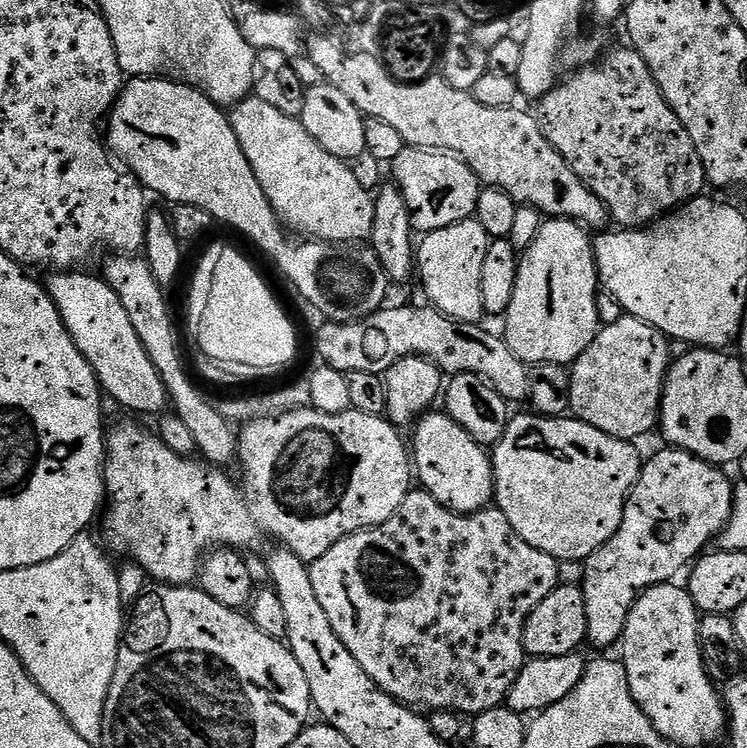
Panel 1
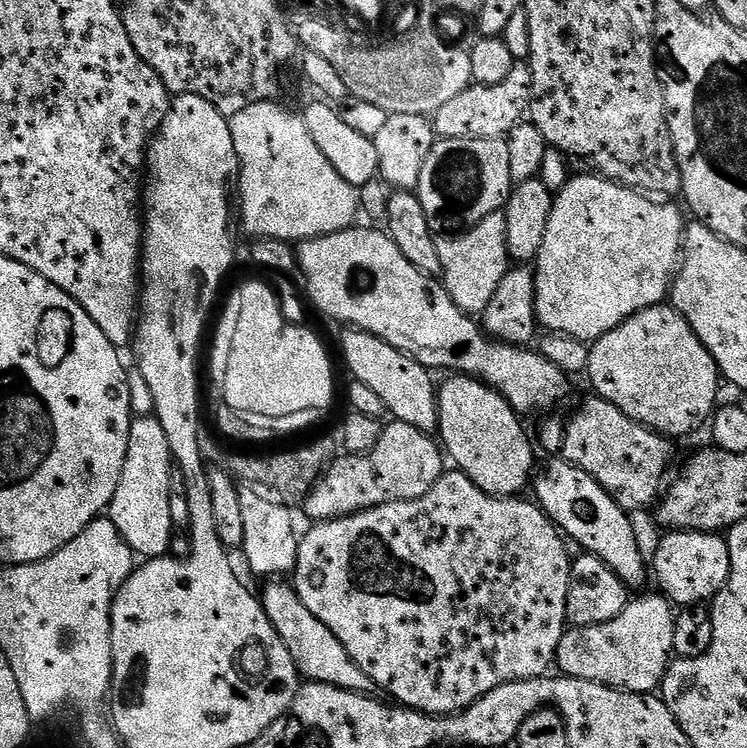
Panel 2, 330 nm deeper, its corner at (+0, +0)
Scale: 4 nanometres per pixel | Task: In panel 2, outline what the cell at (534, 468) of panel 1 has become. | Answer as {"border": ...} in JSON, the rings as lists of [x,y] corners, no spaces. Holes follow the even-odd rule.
{"border":[[[452,374],[447,377],[445,384],[439,385],[436,393],[438,402],[438,440],[446,453],[447,459],[452,460],[459,471],[465,472],[477,486],[491,496],[516,498],[521,495],[524,487],[529,487],[537,467],[536,456],[532,453],[532,444],[520,425],[521,417],[508,405],[508,399],[500,395],[494,388],[489,388],[483,380],[473,378],[468,374]]]}

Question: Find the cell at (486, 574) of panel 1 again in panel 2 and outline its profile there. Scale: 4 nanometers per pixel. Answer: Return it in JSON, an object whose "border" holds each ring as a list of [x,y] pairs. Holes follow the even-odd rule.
{"border":[[[448,470],[422,498],[390,502],[364,512],[355,512],[340,520],[313,523],[312,529],[299,537],[300,549],[294,573],[297,596],[319,622],[324,622],[334,632],[350,658],[373,680],[377,689],[385,688],[395,703],[416,712],[425,712],[428,716],[450,716],[454,712],[461,712],[506,682],[545,675],[553,667],[556,651],[566,631],[566,598],[570,590],[573,560],[566,554],[560,529],[552,523],[539,503],[524,499],[491,496],[482,491],[465,472]]]}

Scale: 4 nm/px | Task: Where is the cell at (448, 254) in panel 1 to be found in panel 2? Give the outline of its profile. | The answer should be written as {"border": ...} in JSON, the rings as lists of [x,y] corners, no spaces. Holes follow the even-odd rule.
{"border":[[[503,211],[482,218],[482,222],[478,222],[466,232],[439,237],[436,241],[436,249],[440,259],[440,276],[444,290],[450,294],[454,306],[458,306],[465,314],[484,313],[486,306],[490,306],[490,298],[494,298],[494,290],[498,290],[498,282],[502,282],[510,267],[506,246],[506,218]]]}

